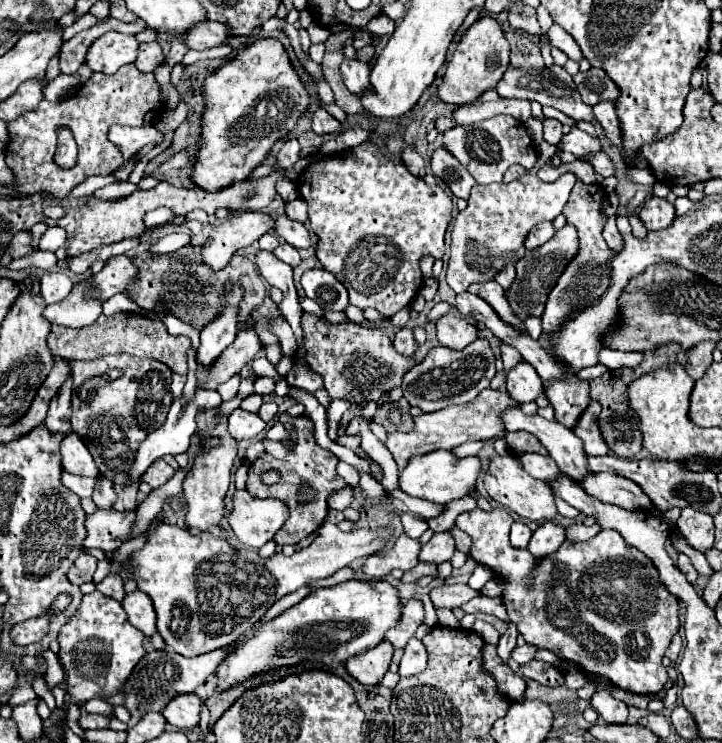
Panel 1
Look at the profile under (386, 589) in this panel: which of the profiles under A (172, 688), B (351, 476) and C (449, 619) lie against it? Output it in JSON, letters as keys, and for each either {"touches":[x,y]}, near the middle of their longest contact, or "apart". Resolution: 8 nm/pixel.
{"A":{"touches":[224,661]},"B":"apart","C":"apart"}

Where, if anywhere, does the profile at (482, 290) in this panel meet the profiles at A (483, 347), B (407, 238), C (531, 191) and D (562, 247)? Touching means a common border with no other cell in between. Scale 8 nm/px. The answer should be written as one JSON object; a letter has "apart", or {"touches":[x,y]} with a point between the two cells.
{"A":"apart","B":"apart","C":{"touches":[479,280]},"D":{"touches":[510,309]}}

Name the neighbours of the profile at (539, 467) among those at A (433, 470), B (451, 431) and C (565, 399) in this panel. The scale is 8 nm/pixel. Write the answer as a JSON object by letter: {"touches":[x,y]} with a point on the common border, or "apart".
{"A":"apart","B":"apart","C":"apart"}

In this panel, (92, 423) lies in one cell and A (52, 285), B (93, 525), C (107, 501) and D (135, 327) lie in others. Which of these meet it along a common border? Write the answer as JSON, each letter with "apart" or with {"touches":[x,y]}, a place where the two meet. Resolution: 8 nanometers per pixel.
{"A":"apart","B":{"touches":[124,510]},"C":{"touches":[112,488]},"D":{"touches":[128,354]}}

